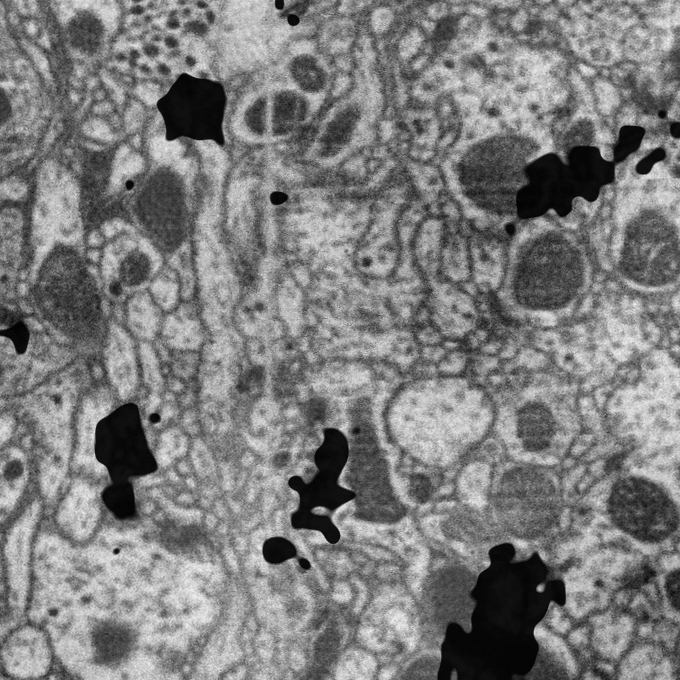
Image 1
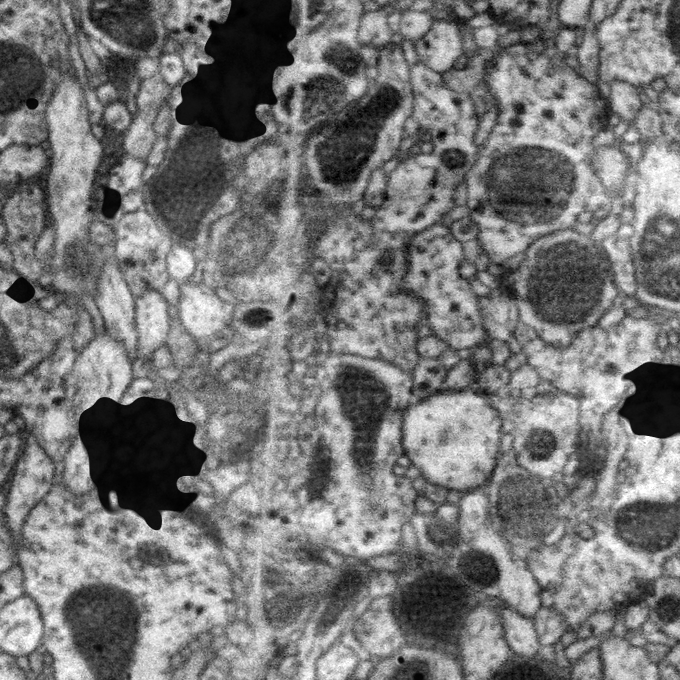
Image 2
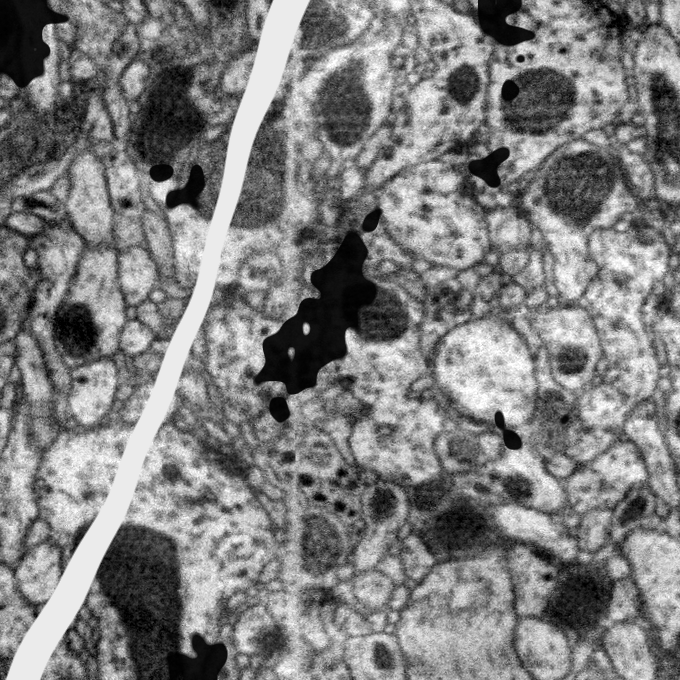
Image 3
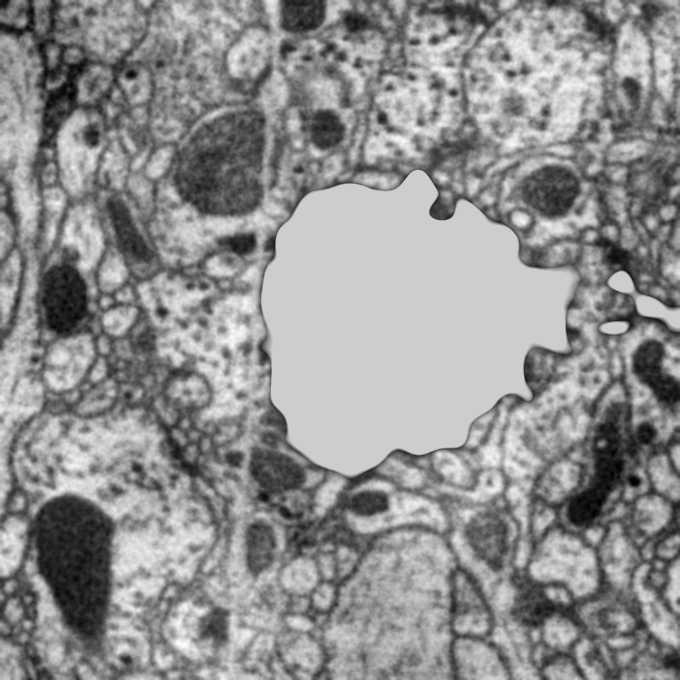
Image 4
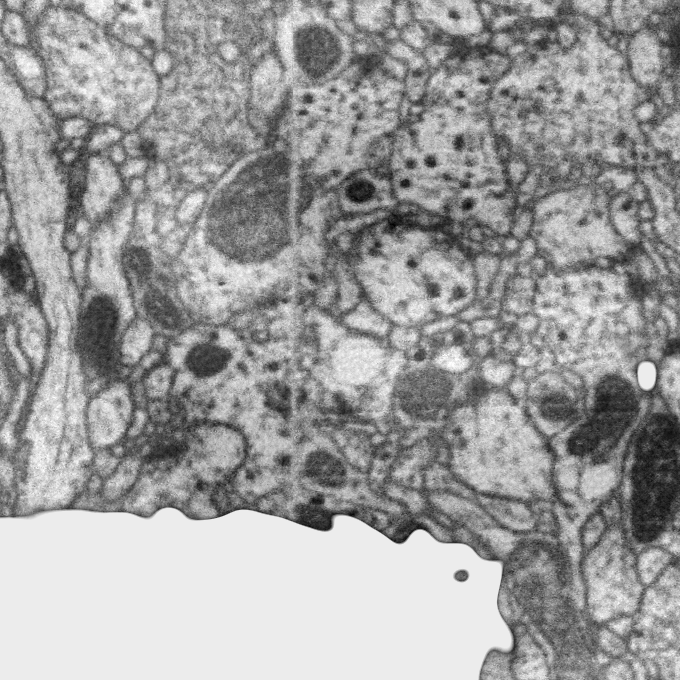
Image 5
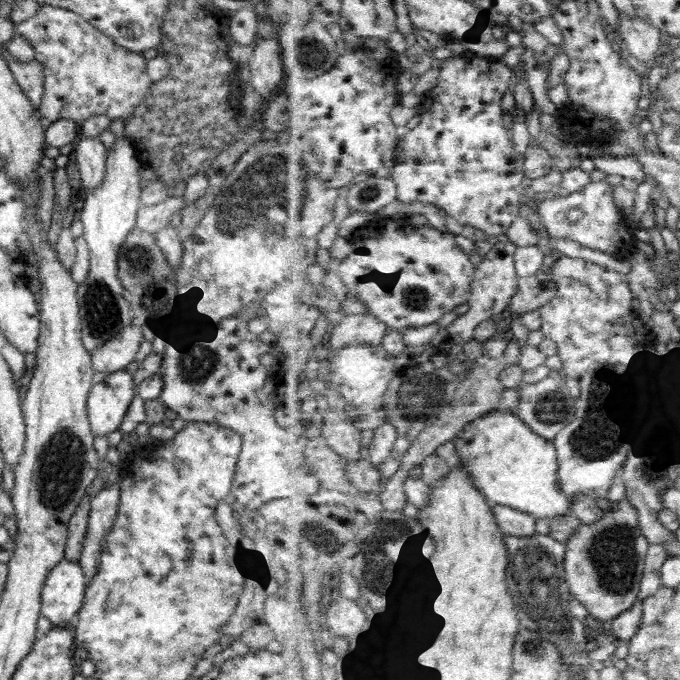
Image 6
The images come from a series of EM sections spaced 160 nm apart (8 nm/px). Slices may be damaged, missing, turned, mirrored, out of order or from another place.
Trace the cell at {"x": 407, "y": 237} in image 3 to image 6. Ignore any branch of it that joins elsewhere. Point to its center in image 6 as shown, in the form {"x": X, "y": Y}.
{"x": 408, "y": 275}

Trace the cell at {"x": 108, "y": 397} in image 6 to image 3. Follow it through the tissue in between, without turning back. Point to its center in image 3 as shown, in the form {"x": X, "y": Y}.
{"x": 93, "y": 386}

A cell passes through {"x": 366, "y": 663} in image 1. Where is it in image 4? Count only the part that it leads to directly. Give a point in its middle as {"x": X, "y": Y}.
{"x": 301, "y": 577}

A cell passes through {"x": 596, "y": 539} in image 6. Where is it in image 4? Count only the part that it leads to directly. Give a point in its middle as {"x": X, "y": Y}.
{"x": 562, "y": 558}

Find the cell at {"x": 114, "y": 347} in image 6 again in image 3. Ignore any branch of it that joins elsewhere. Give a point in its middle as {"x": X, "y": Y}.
{"x": 137, "y": 274}

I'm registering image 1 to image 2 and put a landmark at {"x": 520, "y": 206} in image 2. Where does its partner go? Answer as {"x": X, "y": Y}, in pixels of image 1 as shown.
{"x": 498, "y": 195}

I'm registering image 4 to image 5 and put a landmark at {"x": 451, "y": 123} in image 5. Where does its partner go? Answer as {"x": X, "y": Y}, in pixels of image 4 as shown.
{"x": 431, "y": 82}

